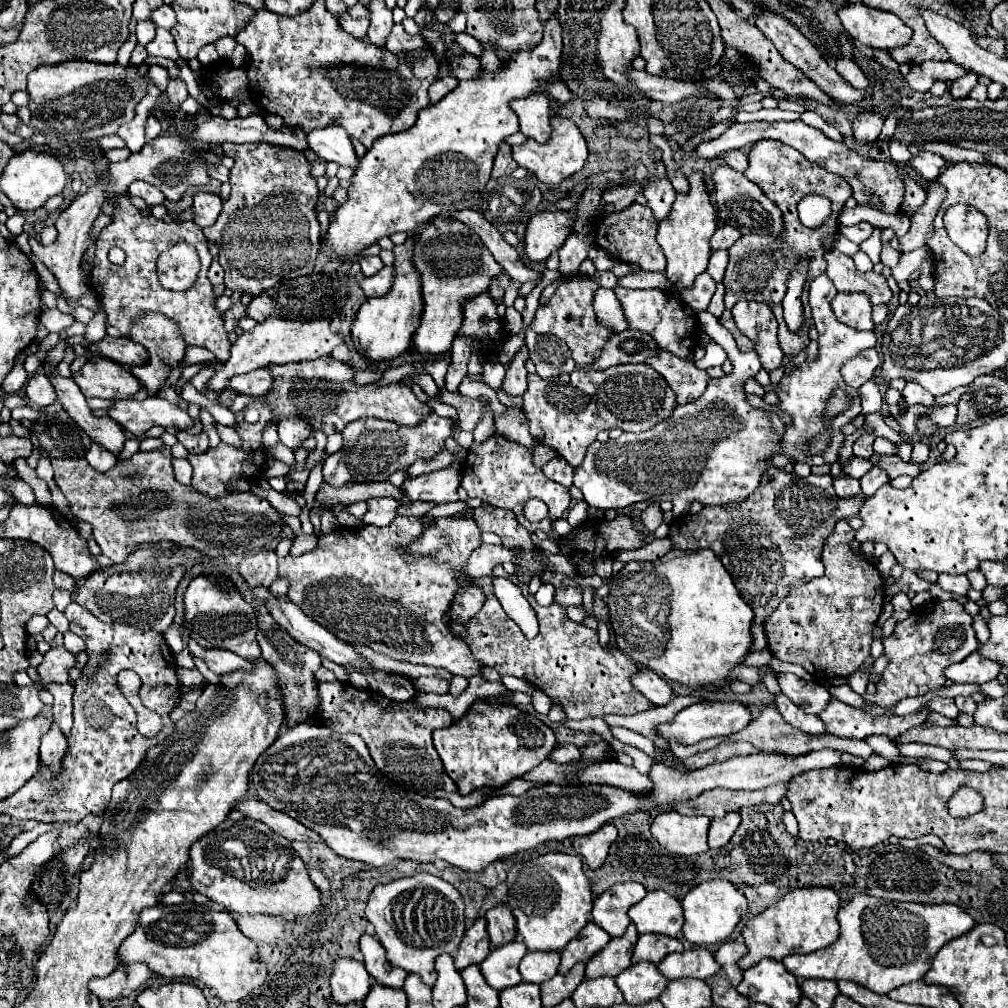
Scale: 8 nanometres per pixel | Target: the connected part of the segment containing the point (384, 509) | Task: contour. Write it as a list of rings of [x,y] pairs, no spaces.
[[[368,498],[366,504],[368,510],[362,516],[362,522],[374,526],[390,526],[390,522],[396,518],[396,508],[400,506],[394,502],[394,498]]]

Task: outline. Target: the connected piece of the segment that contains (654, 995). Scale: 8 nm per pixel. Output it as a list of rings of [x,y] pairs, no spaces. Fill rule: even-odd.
[[[648,962],[634,964],[616,978],[616,986],[622,990],[628,1004],[646,1004],[650,1000],[658,1000],[666,984],[668,982],[662,978],[662,974],[658,974],[658,968],[650,966]]]

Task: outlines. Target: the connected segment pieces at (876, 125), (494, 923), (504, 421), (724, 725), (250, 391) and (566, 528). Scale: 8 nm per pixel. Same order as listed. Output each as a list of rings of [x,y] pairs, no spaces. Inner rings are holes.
[[[858,114],[852,122],[852,138],[858,144],[872,144],[876,142],[880,130],[884,126],[884,120],[876,114]]]
[[[498,906],[486,912],[488,936],[492,946],[504,946],[516,938],[516,920],[506,906]]]
[[[522,406],[506,408],[506,412],[496,414],[494,426],[496,426],[498,434],[534,450],[534,440],[530,440],[528,416]]]
[[[700,702],[678,712],[672,724],[660,724],[656,730],[662,738],[678,738],[684,744],[696,744],[706,738],[726,738],[730,734],[736,734],[742,728],[746,728],[750,720],[750,708],[742,702]]]
[[[264,368],[252,370],[248,374],[238,374],[230,380],[232,390],[246,396],[262,396],[266,394],[266,390],[270,390],[270,384],[272,384],[270,372]]]
[[[558,518],[552,522],[552,534],[560,536],[560,538],[570,538],[570,530],[574,530],[564,518]]]

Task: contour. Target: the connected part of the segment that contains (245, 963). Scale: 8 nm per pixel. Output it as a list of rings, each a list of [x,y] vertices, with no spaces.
[[[198,904],[144,908],[140,924],[122,942],[120,964],[144,962],[152,972],[166,978],[194,978],[206,984],[224,1002],[236,1002],[262,986],[268,978],[266,962],[258,958],[258,946],[242,934],[230,912],[200,910]]]

